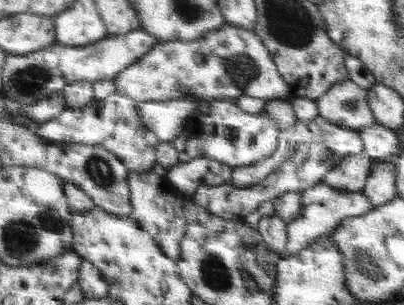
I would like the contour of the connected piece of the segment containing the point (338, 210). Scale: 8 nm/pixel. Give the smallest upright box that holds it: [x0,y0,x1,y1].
[287,181,373,256]

